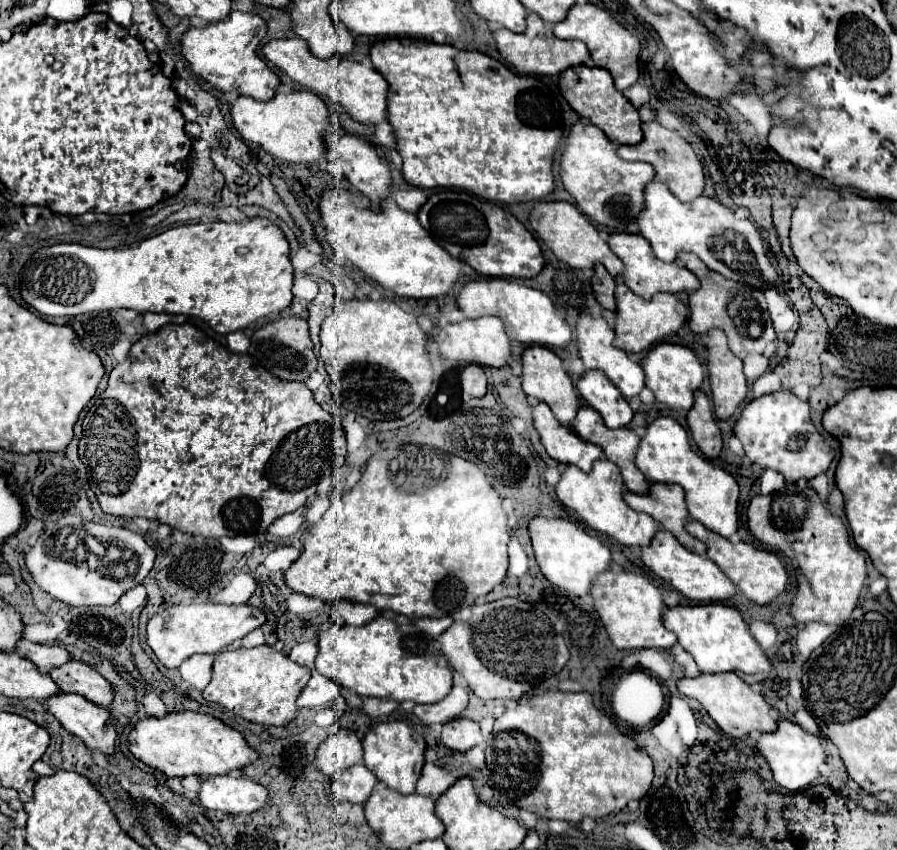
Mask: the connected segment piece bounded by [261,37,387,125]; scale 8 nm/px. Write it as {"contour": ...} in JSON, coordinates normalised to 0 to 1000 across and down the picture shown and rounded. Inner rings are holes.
{"contour":[[[315,44],[302,46],[291,53],[291,62],[313,84],[318,84],[329,98],[342,102],[349,109],[367,114],[371,121],[380,121],[385,131],[400,145],[420,147],[431,138],[431,95],[416,79],[409,79],[389,67],[371,65],[369,69],[356,69],[344,62],[342,53],[333,48],[333,44]]]}

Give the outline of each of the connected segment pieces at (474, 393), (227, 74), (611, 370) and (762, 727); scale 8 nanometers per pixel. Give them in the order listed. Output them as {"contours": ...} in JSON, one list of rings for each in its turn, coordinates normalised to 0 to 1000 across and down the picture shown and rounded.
{"contours":[[[[521,429],[514,436],[514,455],[525,467],[538,467],[543,462],[543,444],[538,432]]],[[[258,13],[249,25],[233,27],[229,32],[211,32],[200,51],[202,62],[211,72],[211,79],[217,88],[226,91],[231,98],[244,107],[258,107],[264,112],[280,112],[282,116],[298,119],[307,112],[311,91],[295,76],[289,67],[289,53],[295,44],[298,29],[287,15]]],[[[654,368],[645,371],[645,375],[643,375],[643,411],[645,411],[645,420],[652,429],[652,434],[670,434],[692,458],[692,462],[697,467],[706,467],[719,455],[717,434],[710,427],[706,427],[697,413],[683,408],[683,396],[686,396],[686,392],[672,373],[666,375]]],[[[781,792],[777,796],[761,796],[755,801],[755,811],[757,815],[779,825],[784,834],[793,841],[793,846],[815,867],[831,867],[837,860],[860,862],[866,858],[860,829],[851,822],[848,815],[839,813],[819,792]]]]}

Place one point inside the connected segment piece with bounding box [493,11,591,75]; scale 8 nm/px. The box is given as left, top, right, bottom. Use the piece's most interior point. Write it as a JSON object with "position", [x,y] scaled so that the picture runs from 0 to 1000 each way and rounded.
{"position":[596,60]}

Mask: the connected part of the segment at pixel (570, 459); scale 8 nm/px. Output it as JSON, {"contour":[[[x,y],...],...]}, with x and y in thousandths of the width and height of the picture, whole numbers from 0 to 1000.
{"contour":[[[601,474],[594,479],[594,500],[603,514],[608,531],[619,542],[639,545],[652,556],[657,556],[661,542],[672,535],[670,526],[645,516],[641,507],[619,495],[610,474]]]}

